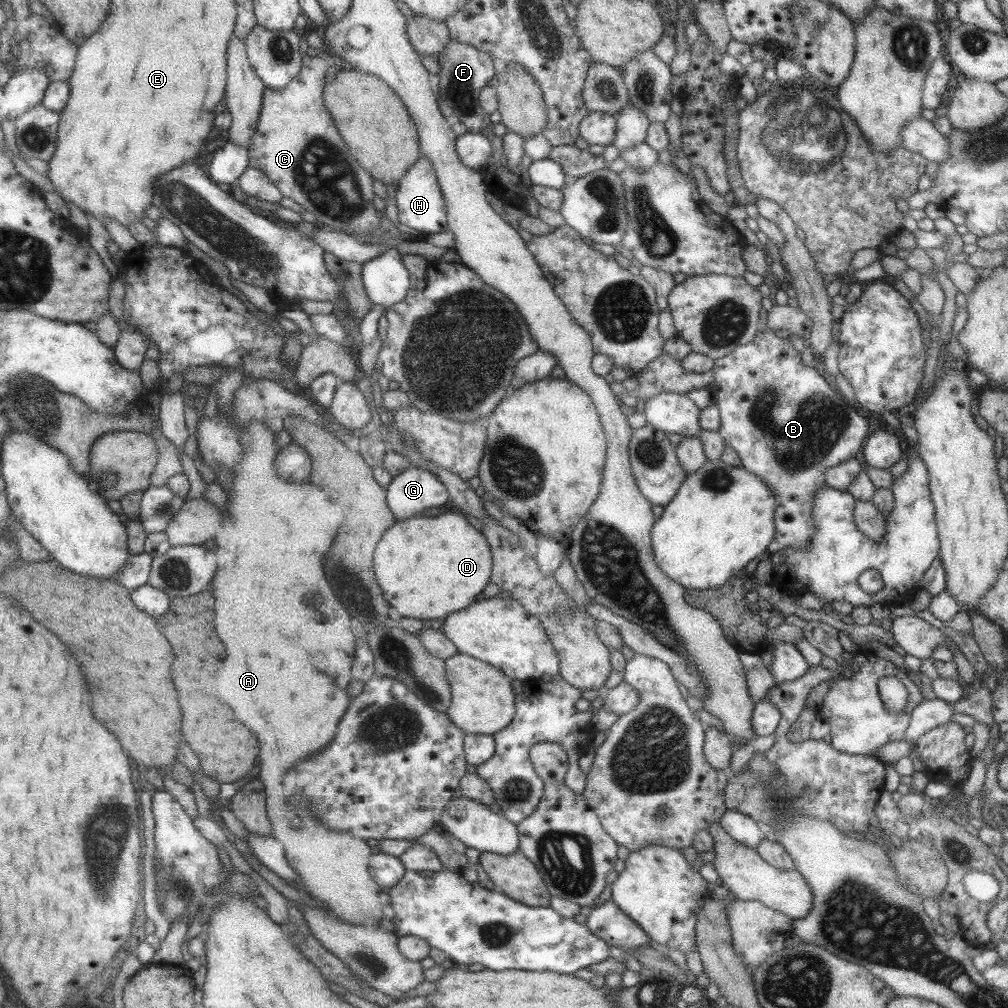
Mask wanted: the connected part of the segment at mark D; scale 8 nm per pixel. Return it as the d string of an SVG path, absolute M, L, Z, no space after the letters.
M456 510L395 521L375 552L378 586L400 617L446 619L452 612L470 606L491 582L493 554L487 538Z

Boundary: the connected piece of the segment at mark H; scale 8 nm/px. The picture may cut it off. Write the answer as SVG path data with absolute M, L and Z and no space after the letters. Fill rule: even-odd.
M421 157L416 165L408 168L406 175L397 184L396 200L400 223L417 229L420 236L438 234L449 230L446 201L440 192L434 165L428 158Z

